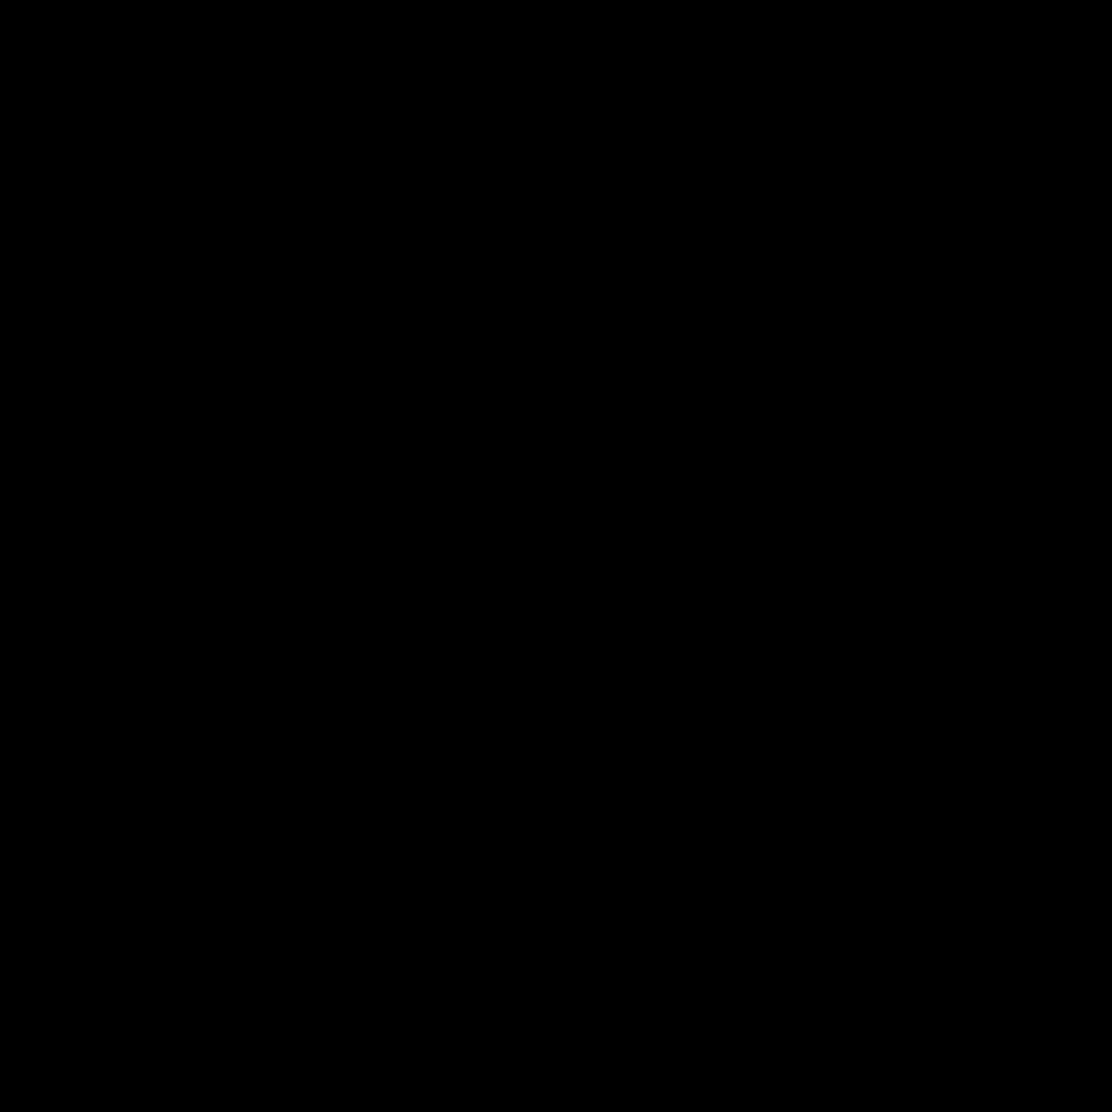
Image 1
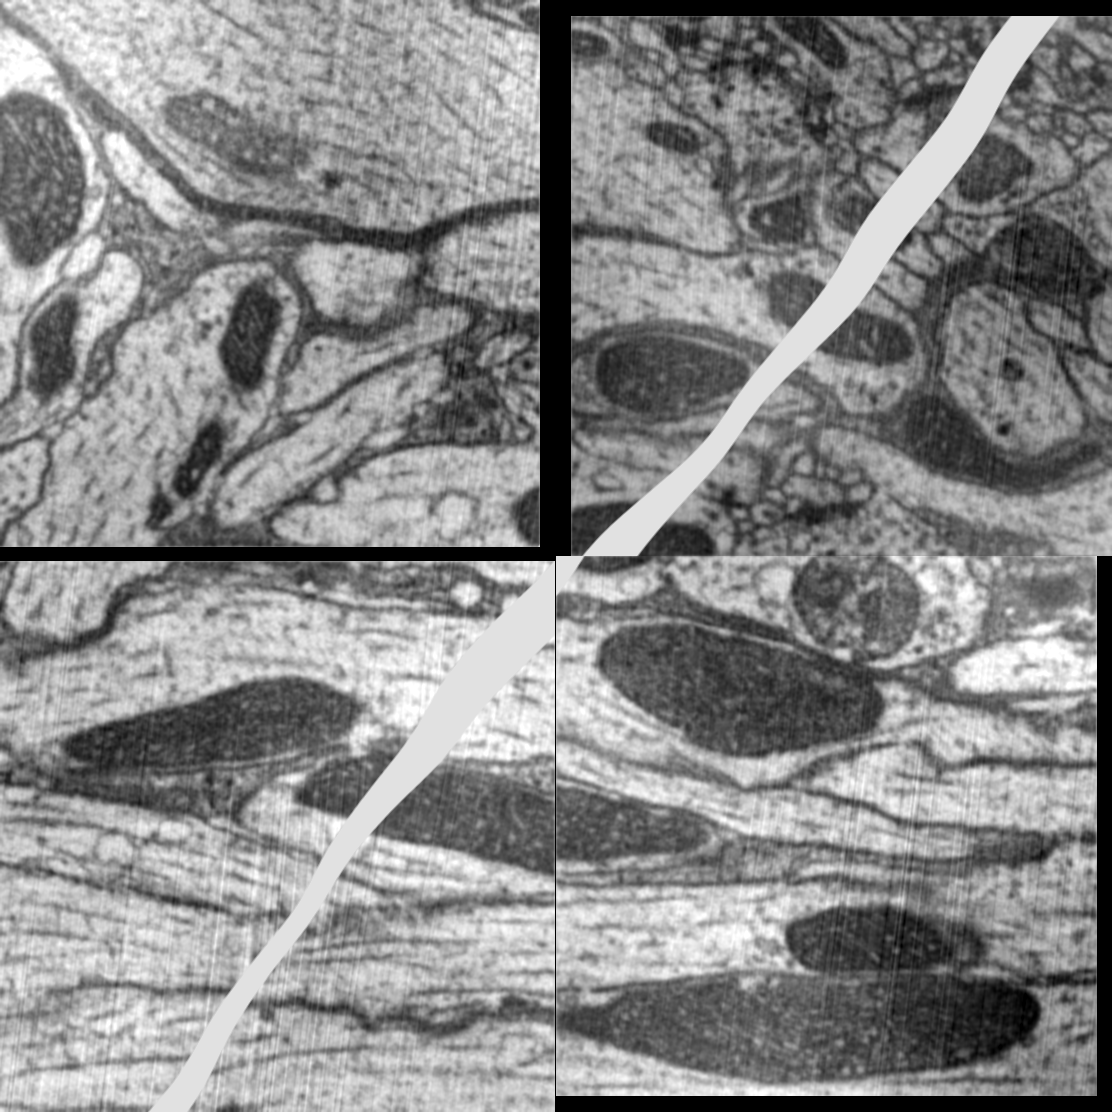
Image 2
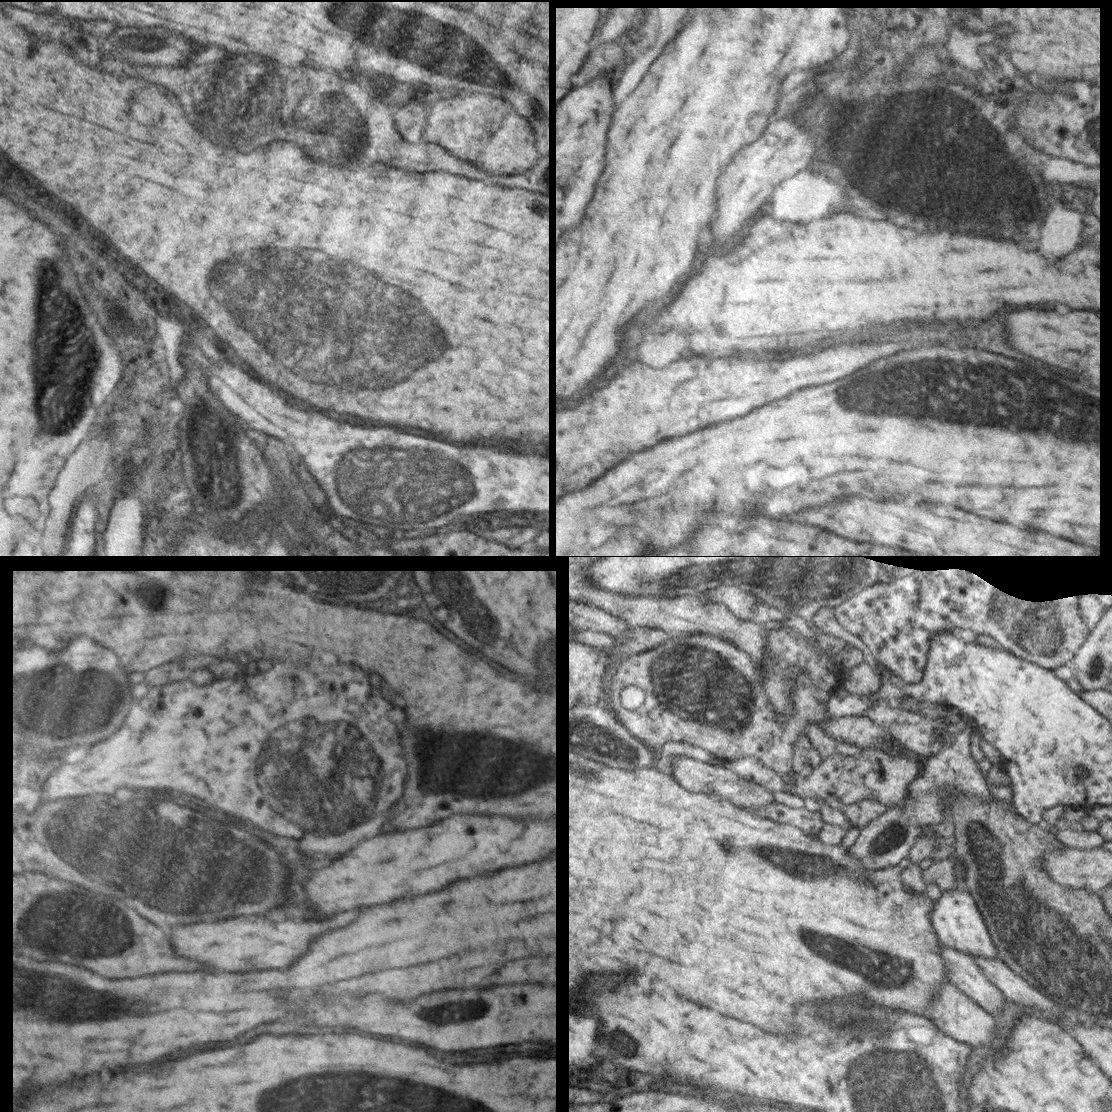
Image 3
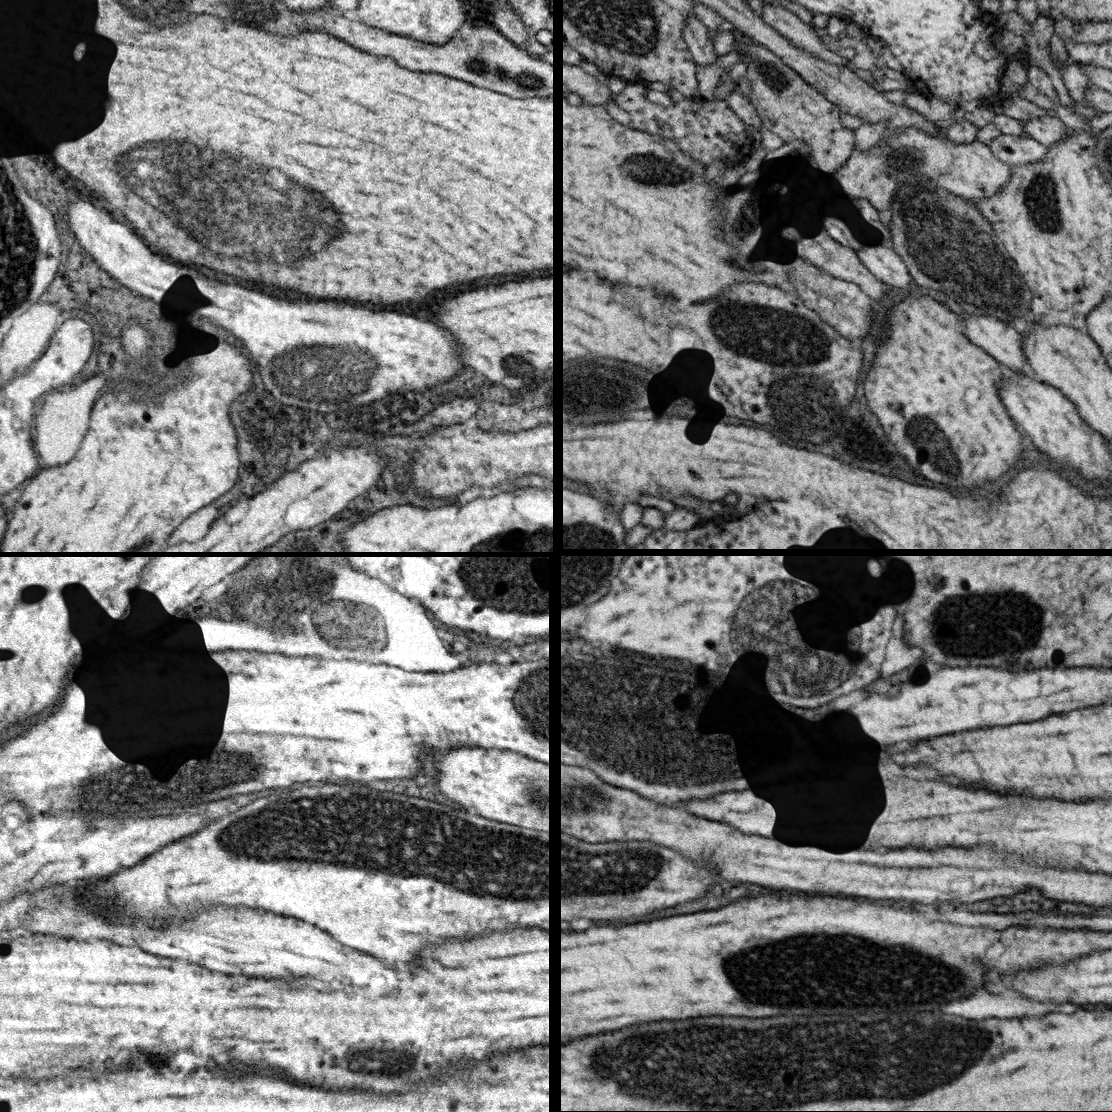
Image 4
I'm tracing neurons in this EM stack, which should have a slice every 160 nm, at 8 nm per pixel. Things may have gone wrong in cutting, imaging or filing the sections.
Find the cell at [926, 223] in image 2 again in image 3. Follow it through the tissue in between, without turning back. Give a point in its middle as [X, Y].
[955, 919]

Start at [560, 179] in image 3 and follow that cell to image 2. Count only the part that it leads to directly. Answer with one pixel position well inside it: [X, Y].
[16, 480]

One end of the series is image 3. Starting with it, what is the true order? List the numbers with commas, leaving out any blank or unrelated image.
3, 4, 2

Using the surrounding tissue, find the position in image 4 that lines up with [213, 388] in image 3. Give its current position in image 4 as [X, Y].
[137, 278]

